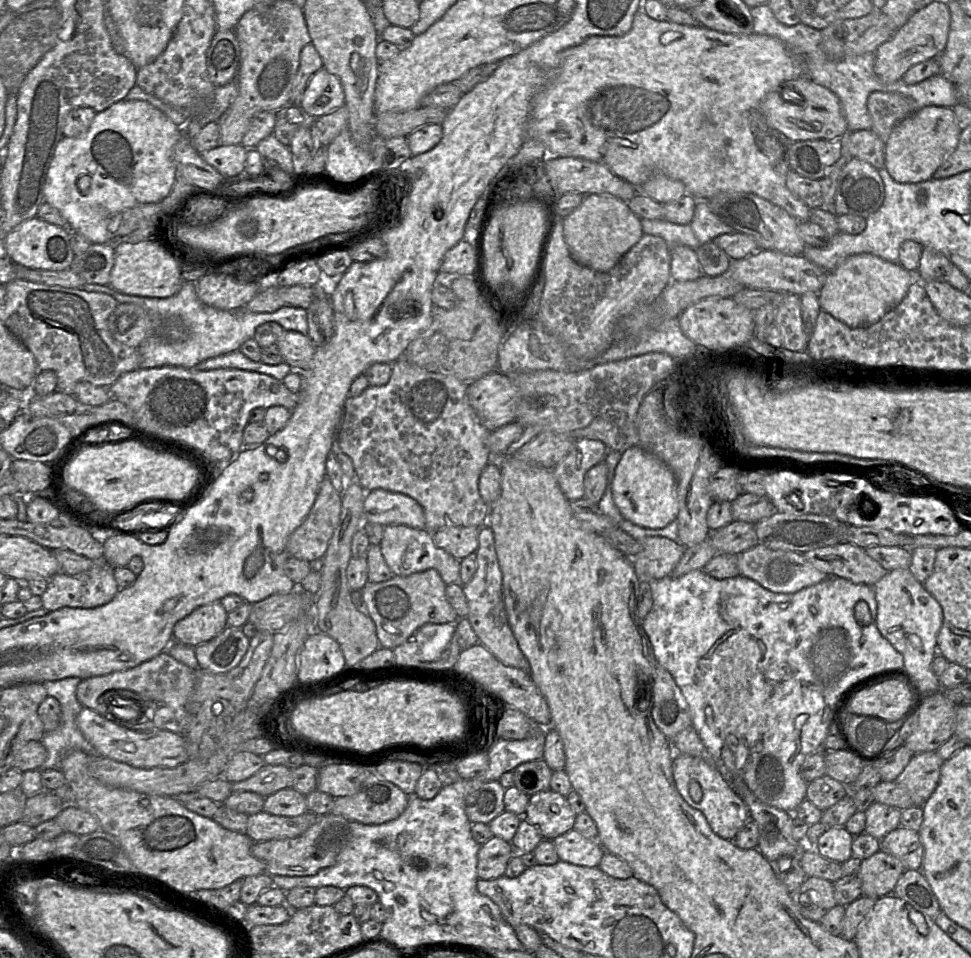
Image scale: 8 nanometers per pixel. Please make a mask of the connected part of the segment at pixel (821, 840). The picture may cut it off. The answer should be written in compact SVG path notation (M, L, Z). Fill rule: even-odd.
M845 826L831 827L818 838L815 849L821 856L842 864L852 857L853 838Z

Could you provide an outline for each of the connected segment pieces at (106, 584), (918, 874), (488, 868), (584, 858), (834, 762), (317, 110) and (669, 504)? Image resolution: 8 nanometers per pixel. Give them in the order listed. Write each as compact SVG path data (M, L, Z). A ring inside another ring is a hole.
M103 548L103 557L93 560L93 566L82 573L76 575L68 575L63 572L59 572L52 576L48 580L47 588L45 592L41 595L42 607L47 611L51 612L63 607L72 607L72 608L95 608L110 602L119 591L119 586L115 580L113 574L113 568L111 567L104 559L104 548Z
M905 870L889 895L904 900L934 921L941 911L938 900L921 870Z
M493 836L482 844L478 852L477 875L479 879L492 880L502 877L509 860L515 855L510 842Z
M575 829L552 841L559 858L575 865L597 867L606 852L598 839L587 838Z
M827 750L825 753L826 775L852 786L864 768L864 763L844 750Z
M323 67L309 79L299 105L308 114L320 118L345 104L339 79Z
M639 445L622 453L612 480L613 501L622 516L635 525L660 529L673 522L679 507L675 493L676 478L670 467Z

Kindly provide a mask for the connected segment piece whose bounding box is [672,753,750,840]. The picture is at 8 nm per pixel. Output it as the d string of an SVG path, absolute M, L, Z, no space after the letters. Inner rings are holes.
M681 753L674 754L672 768L676 787L683 799L705 815L715 834L723 839L733 840L750 819L750 816L746 804L729 786L720 771L703 758ZM691 780L698 781L702 787L703 796L700 801L694 801L689 794L689 782Z

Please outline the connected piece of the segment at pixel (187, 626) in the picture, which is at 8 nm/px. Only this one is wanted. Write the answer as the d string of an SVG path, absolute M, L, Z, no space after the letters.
M220 601L200 606L173 627L173 639L190 647L206 643L227 626L228 612Z

